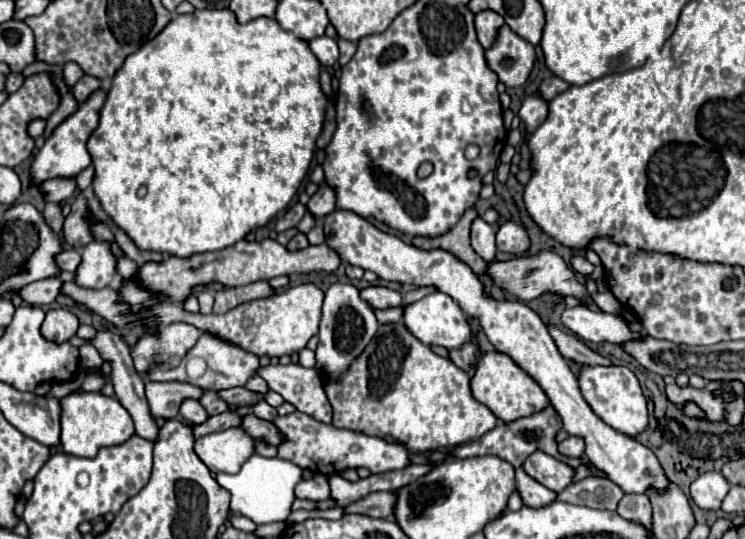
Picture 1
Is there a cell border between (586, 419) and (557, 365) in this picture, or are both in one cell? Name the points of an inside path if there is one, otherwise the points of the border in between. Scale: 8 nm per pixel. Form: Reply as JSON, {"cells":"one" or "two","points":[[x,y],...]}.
{"cells":"one","points":[[572,392]]}

